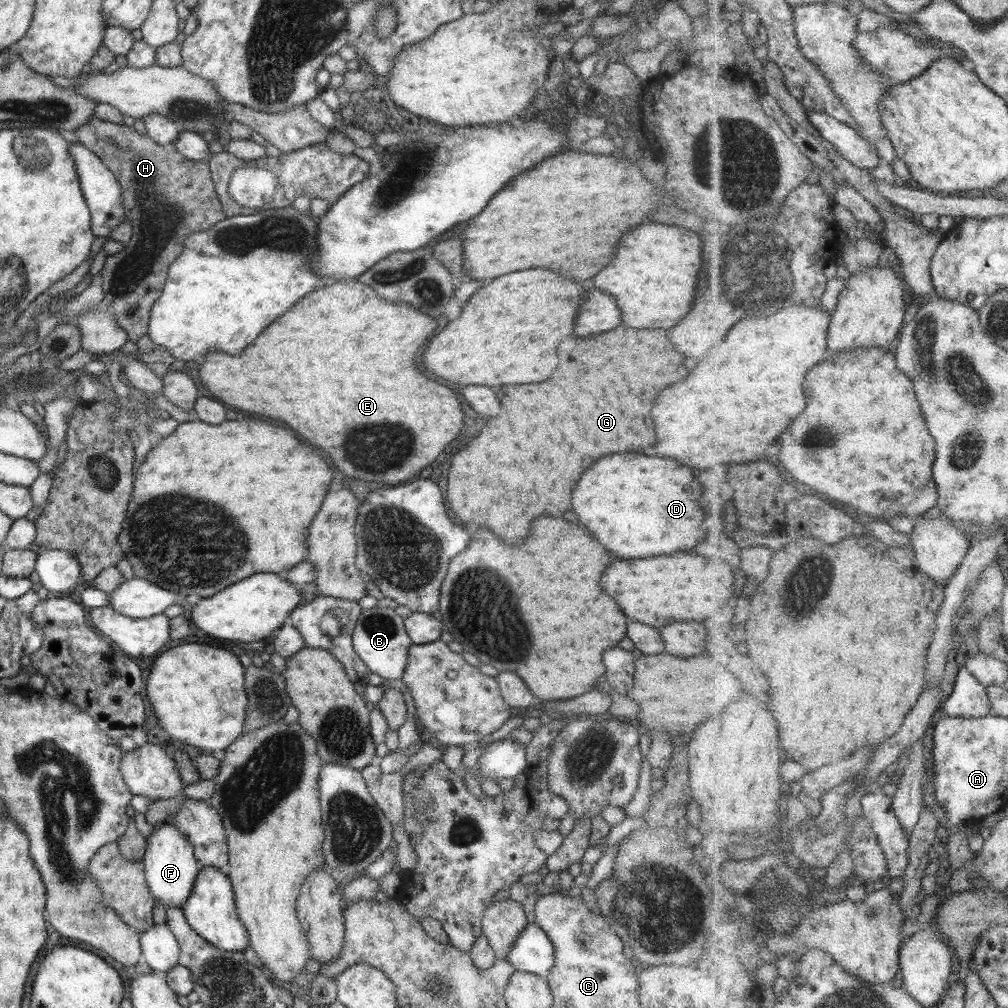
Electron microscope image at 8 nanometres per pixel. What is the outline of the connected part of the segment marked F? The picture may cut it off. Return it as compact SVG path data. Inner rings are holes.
M169 823L155 825L146 839L146 850L141 863L144 866L144 877L151 895L165 907L179 907L189 896L197 872L202 867L193 856L193 850L177 828Z

